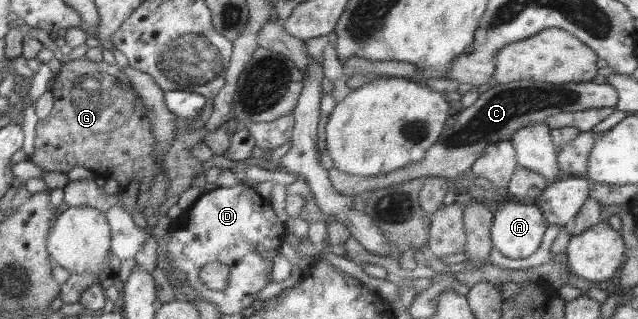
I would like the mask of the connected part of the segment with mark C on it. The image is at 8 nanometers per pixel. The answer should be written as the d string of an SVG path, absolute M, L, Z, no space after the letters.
M523 79L505 84L495 83L479 95L477 101L467 108L455 112L455 124L444 129L428 149L424 160L406 164L403 168L374 177L353 176L332 167L328 177L333 189L341 196L354 198L367 191L385 189L392 185L435 175L445 177L453 185L453 180L467 172L479 155L490 145L500 140L509 141L511 135L533 121L546 122L546 118L558 112L579 112L587 109L615 107L618 92L609 83L597 84L592 81L563 84L542 83Z

